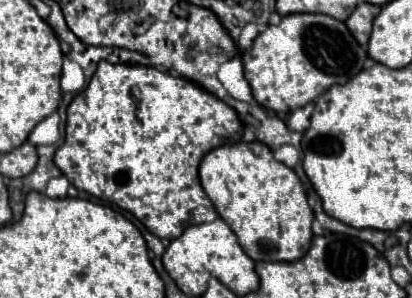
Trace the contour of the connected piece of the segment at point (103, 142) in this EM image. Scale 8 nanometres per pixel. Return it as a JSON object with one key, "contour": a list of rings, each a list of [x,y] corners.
{"contour":[[[103,60],[89,86],[79,92],[67,108],[65,142],[55,152],[55,164],[75,188],[131,212],[151,234],[175,240],[187,226],[217,218],[213,202],[201,188],[197,170],[201,158],[213,148],[237,144],[239,128],[243,136],[243,124],[237,112],[193,82],[165,74],[153,66],[111,64]]]}

